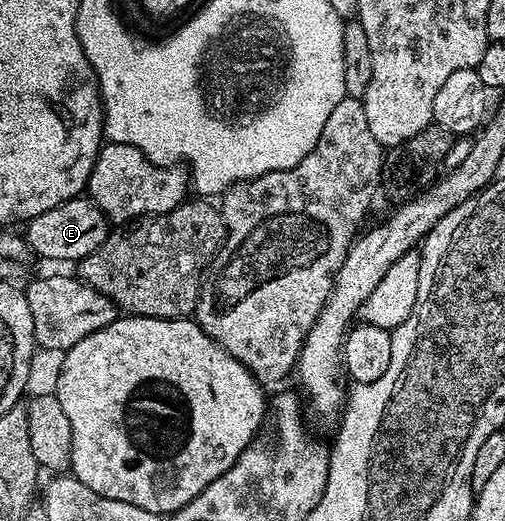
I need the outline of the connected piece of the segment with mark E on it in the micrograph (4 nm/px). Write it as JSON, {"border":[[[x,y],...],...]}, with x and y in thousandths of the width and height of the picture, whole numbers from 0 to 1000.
{"border":[[[158,374],[113,397],[97,397],[97,405],[81,405],[81,413],[51,426],[50,440],[53,474],[67,491],[71,486],[93,501],[154,505],[168,499],[184,482],[192,482],[200,466],[208,466],[216,426],[178,376]]]}

